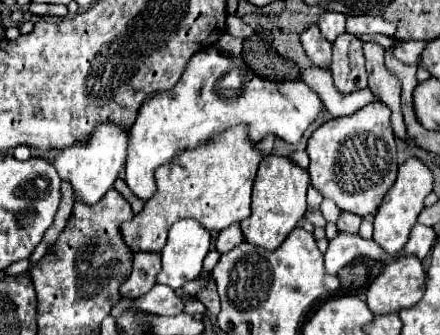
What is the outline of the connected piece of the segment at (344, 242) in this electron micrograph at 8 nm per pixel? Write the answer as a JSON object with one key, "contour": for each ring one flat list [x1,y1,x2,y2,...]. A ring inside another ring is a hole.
{"contour":[[340,231,334,239,330,239,328,251,324,253,326,271,336,275,344,265,348,265,358,255,368,255,372,259,384,259,386,257,386,253,372,239,362,239,356,233]]}

